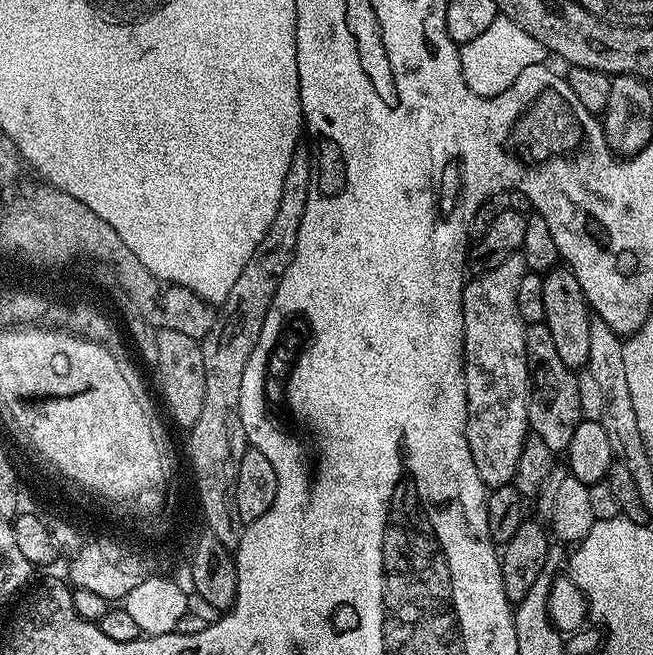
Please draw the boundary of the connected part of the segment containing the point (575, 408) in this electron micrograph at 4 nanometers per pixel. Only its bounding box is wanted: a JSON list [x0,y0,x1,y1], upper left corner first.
[524,324,582,454]

